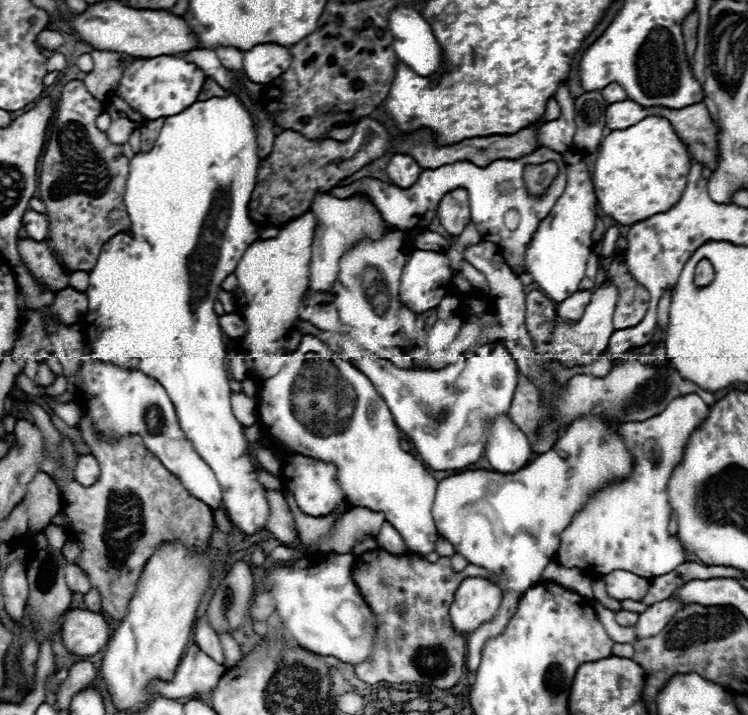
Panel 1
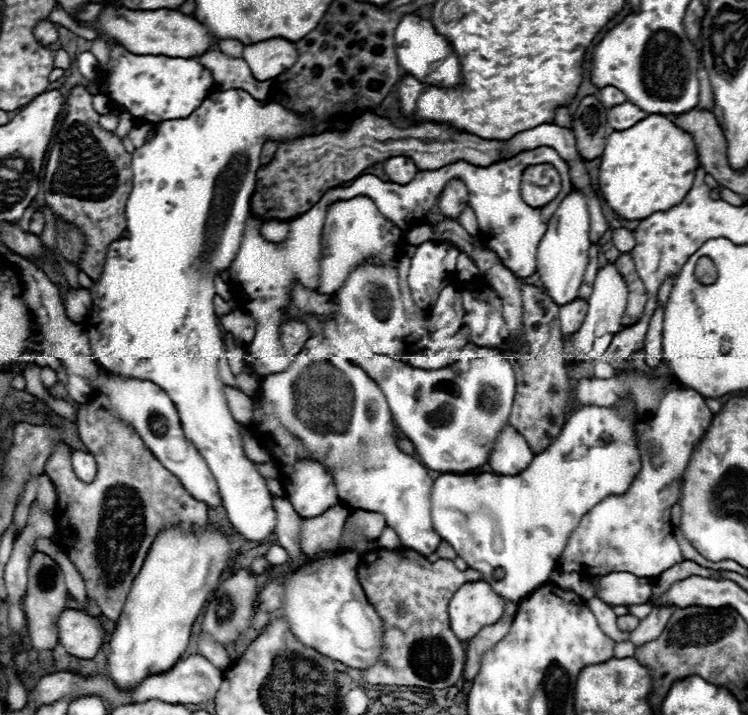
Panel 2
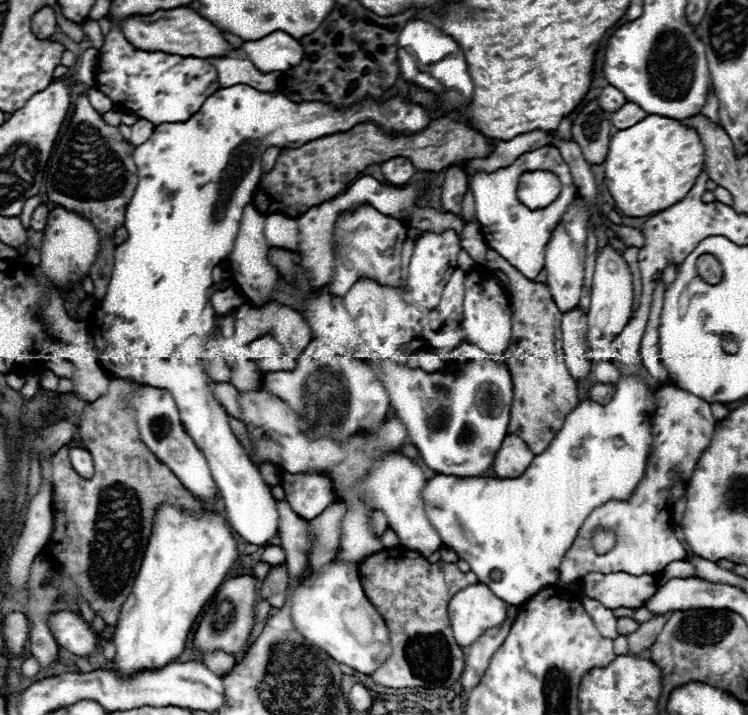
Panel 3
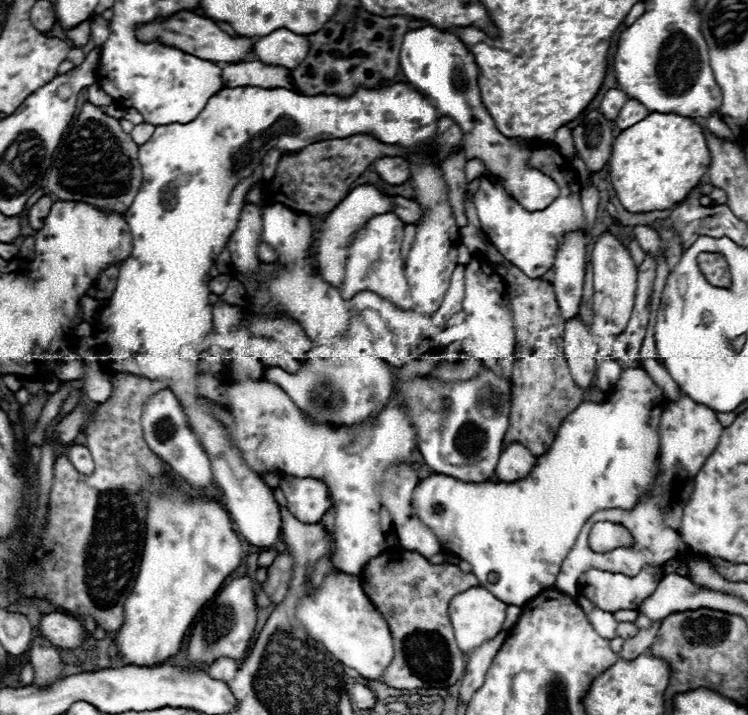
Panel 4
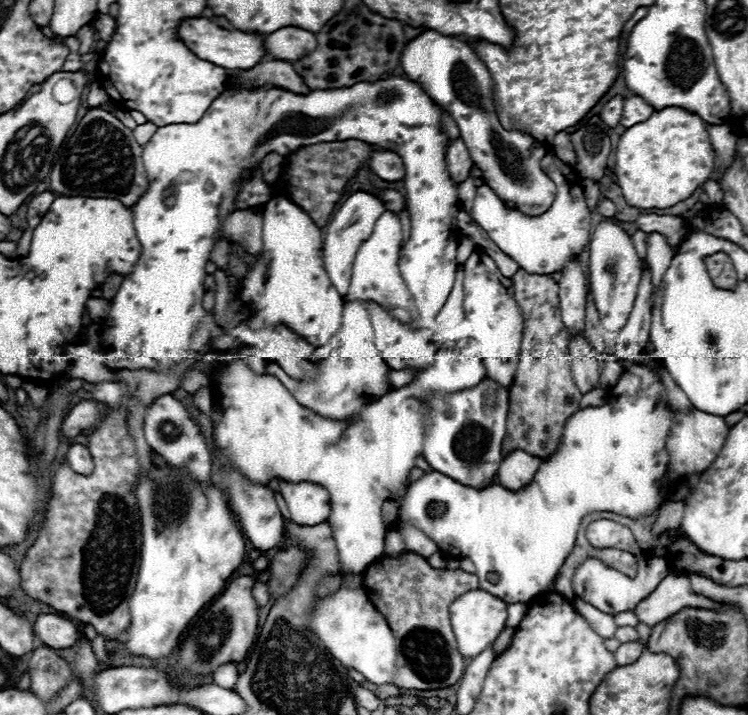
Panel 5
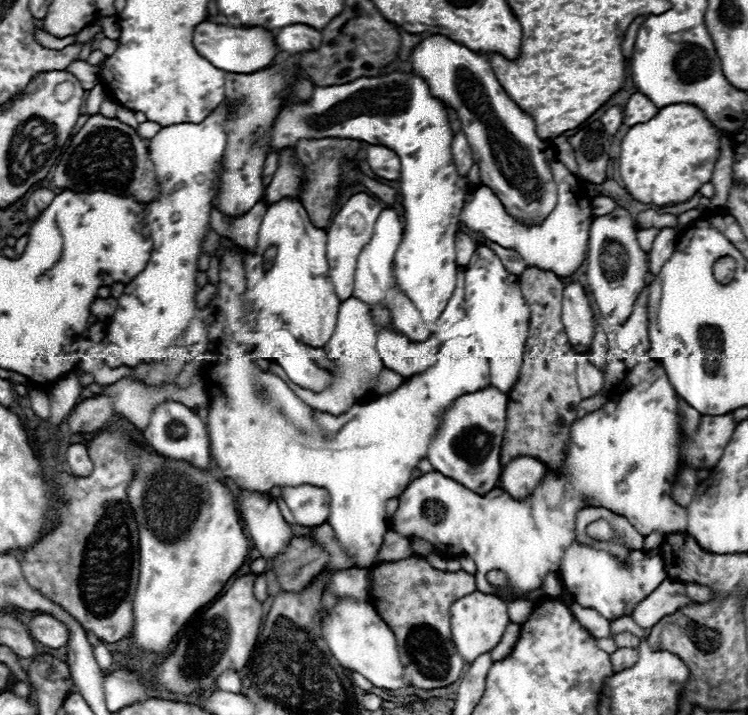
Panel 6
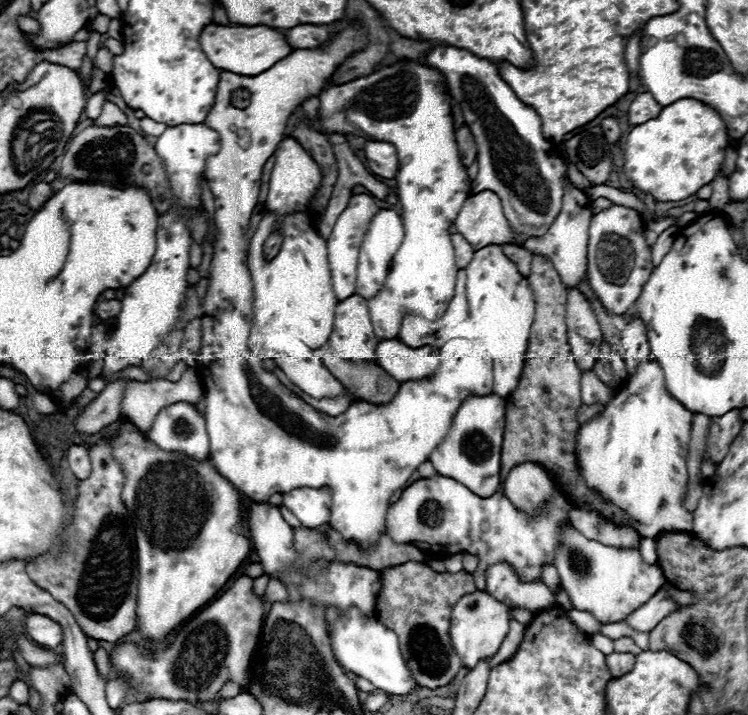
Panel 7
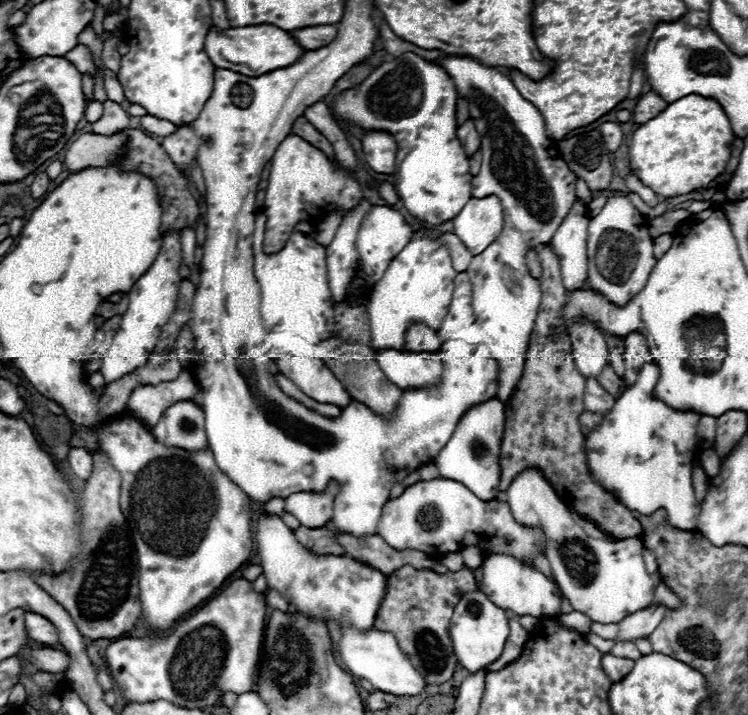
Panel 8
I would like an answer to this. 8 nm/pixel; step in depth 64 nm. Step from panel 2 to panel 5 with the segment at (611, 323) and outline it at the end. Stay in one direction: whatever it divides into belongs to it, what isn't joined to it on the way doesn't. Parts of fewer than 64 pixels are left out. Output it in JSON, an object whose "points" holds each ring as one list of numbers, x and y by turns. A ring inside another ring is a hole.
{"points":[[602,222,596,226,590,242,590,258,588,258,588,278,592,296,596,302,596,310,600,316,600,326,608,332,618,332,626,326,626,320,632,312,640,274,644,262,638,258,632,238,618,226,618,222]]}

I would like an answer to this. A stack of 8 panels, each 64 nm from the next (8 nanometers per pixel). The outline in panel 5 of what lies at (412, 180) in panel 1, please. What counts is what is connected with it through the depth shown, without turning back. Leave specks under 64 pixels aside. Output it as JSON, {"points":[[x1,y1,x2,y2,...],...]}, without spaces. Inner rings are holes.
{"points":[[376,150,370,158,370,168,386,182,398,182,406,176,404,162,396,152,386,152,386,150]]}

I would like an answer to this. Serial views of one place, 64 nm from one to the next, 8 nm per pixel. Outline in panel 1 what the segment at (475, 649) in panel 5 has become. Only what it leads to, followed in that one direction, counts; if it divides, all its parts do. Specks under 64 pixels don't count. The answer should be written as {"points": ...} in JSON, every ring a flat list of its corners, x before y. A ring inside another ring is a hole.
{"points":[[466,578,454,594,450,606,450,620,460,634,476,630,480,624,492,620,502,602,502,590,486,578]]}

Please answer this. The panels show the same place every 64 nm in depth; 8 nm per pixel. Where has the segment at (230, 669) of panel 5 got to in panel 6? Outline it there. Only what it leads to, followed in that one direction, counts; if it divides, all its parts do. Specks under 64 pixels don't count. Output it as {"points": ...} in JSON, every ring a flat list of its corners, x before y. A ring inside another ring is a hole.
{"points":[[226,670,218,676,216,680,218,688,220,690,226,690,226,692,240,692,240,676,234,672,234,670]]}

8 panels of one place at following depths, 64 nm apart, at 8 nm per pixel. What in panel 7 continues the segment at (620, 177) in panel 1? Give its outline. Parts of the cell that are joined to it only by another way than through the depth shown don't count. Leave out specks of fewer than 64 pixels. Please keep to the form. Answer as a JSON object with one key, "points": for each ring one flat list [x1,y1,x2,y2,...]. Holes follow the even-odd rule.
{"points":[[684,98,670,106,664,106,656,118,638,124,630,130,624,144,624,174,638,192,650,194,658,202,684,200,696,194,704,184,710,184,714,180,716,172,724,162,726,146,728,146,728,132,720,116,706,104,692,98]]}

